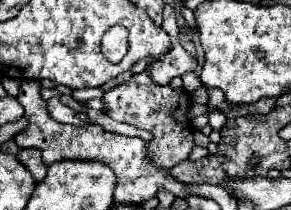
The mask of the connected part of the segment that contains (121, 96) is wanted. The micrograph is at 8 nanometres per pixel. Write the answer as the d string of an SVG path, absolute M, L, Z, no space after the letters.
M146 71L132 75L130 81L110 89L104 93L104 113L114 121L130 123L134 127L146 129L152 133L152 141L148 143L148 159L156 167L172 169L180 161L188 159L194 139L192 139L192 123L188 119L190 95L184 89L172 89L170 85L156 85Z

